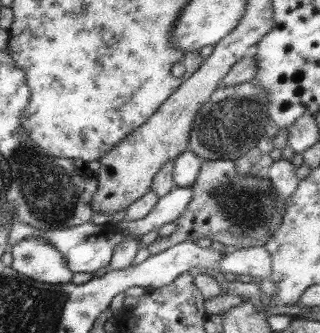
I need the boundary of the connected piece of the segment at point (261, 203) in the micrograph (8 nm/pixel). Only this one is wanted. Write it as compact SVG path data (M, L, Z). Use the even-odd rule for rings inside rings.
M204 160L191 185L192 198L183 213L173 223L176 229L168 237L157 237L146 246L150 255L156 255L183 241L207 237L218 241L227 250L264 246L282 222L283 208L276 208L270 179L264 174L243 175L236 170L234 160Z

